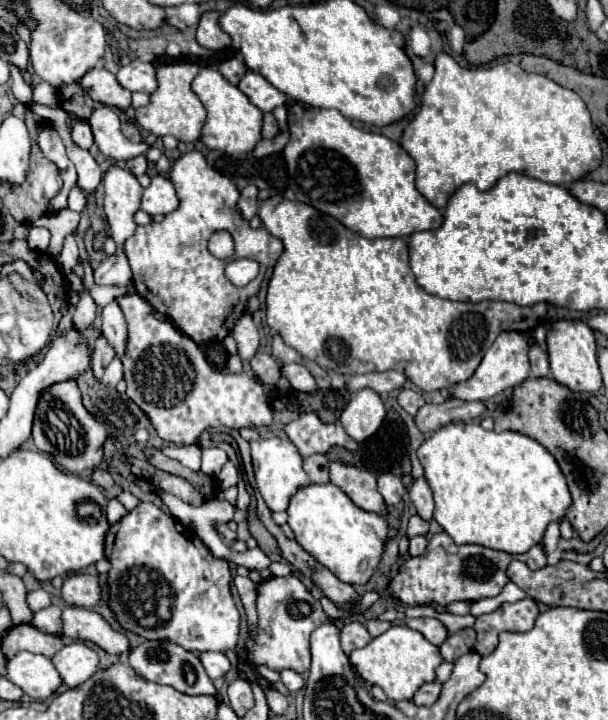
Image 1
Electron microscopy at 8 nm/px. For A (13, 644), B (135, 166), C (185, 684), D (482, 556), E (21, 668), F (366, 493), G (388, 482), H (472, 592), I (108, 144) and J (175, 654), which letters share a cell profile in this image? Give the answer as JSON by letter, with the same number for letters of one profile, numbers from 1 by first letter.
{"A":1,"B":2,"C":3,"D":4,"E":5,"F":6,"G":7,"H":4,"I":8,"J":3}

